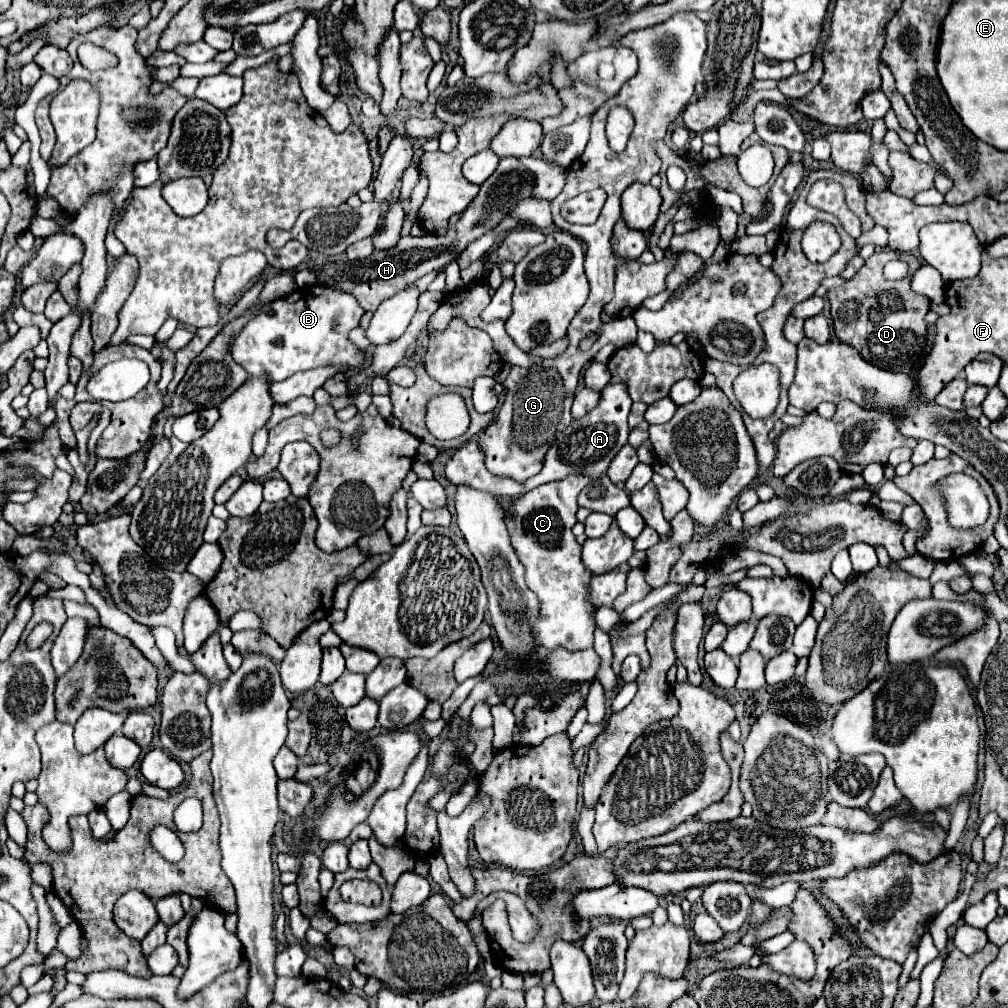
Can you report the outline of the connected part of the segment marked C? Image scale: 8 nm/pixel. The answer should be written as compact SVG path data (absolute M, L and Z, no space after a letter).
M571 474L559 482L547 482L511 506L505 500L511 518L505 516L511 544L525 566L525 584L539 598L539 622L535 622L535 640L543 648L565 646L569 652L593 648L593 606L587 602L591 584L591 572L581 560L581 546L575 542L571 528L575 526L577 494L587 486L591 478L583 474Z

